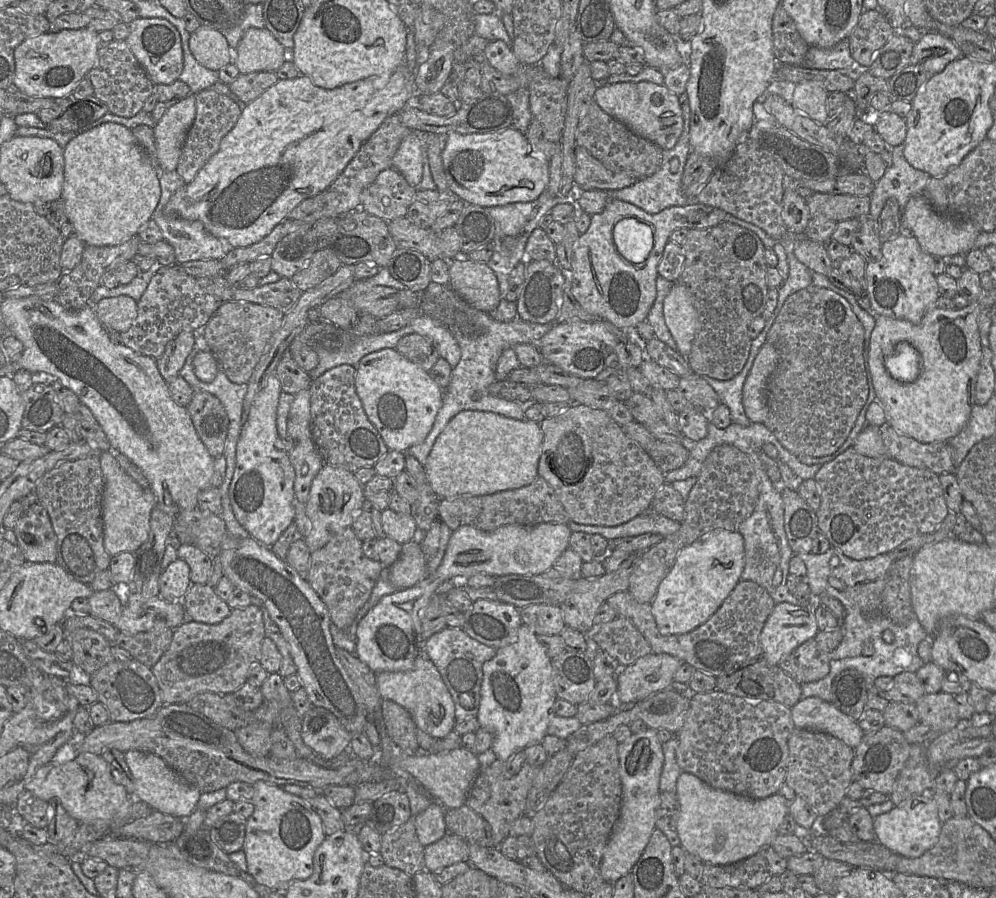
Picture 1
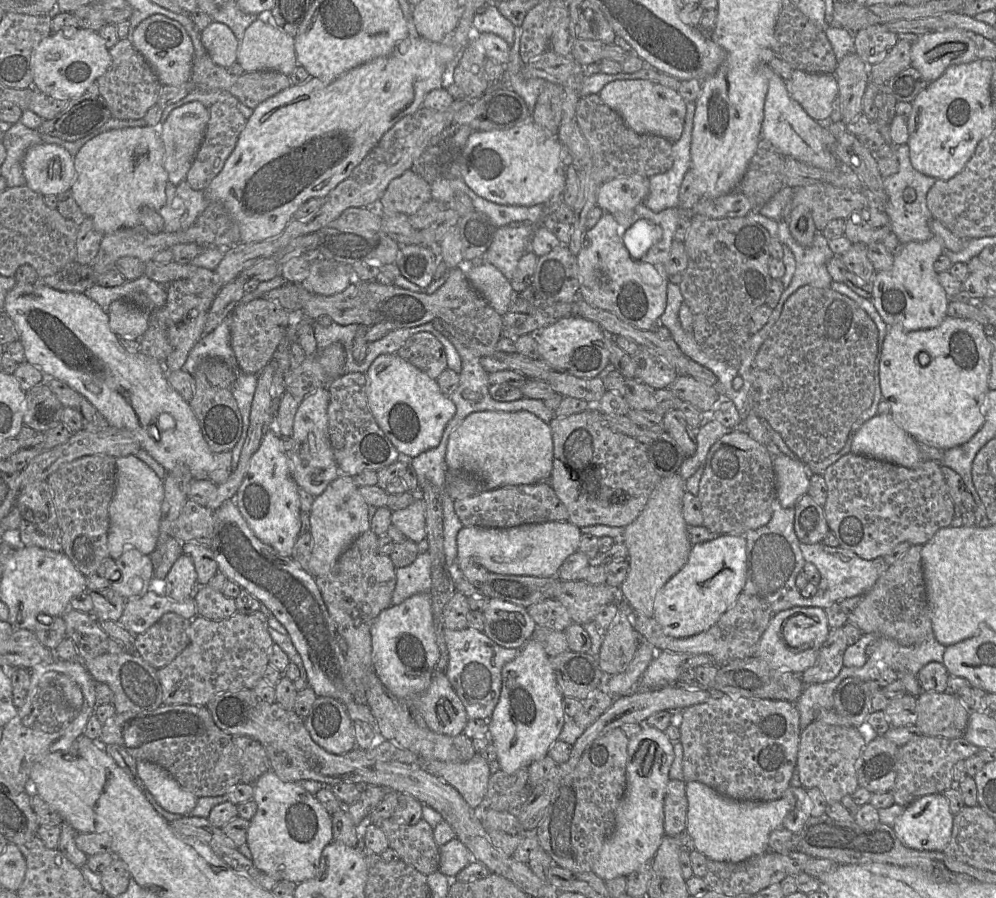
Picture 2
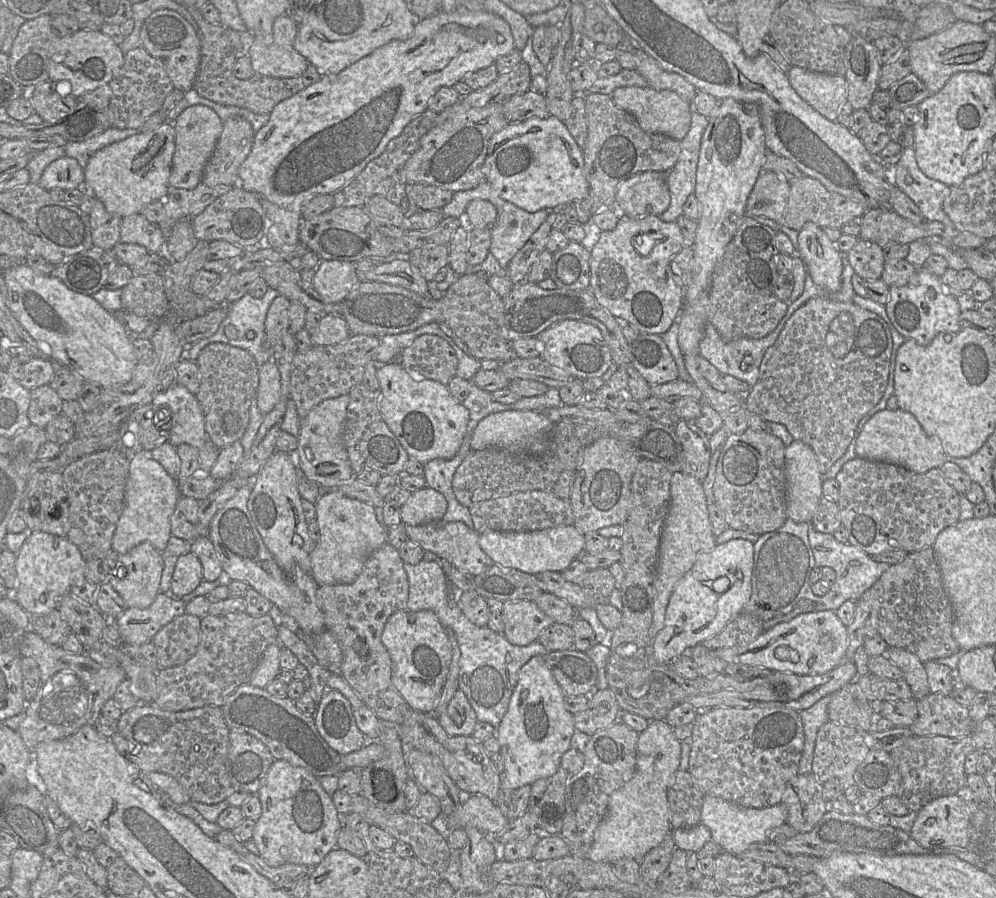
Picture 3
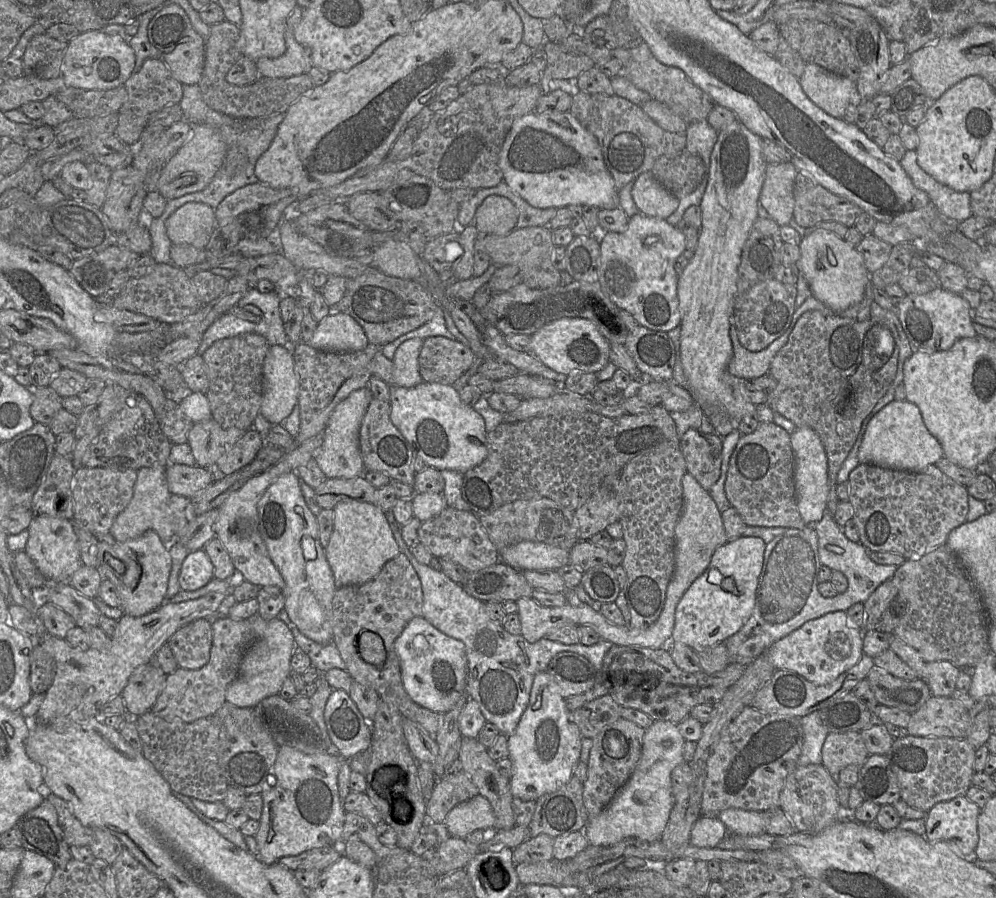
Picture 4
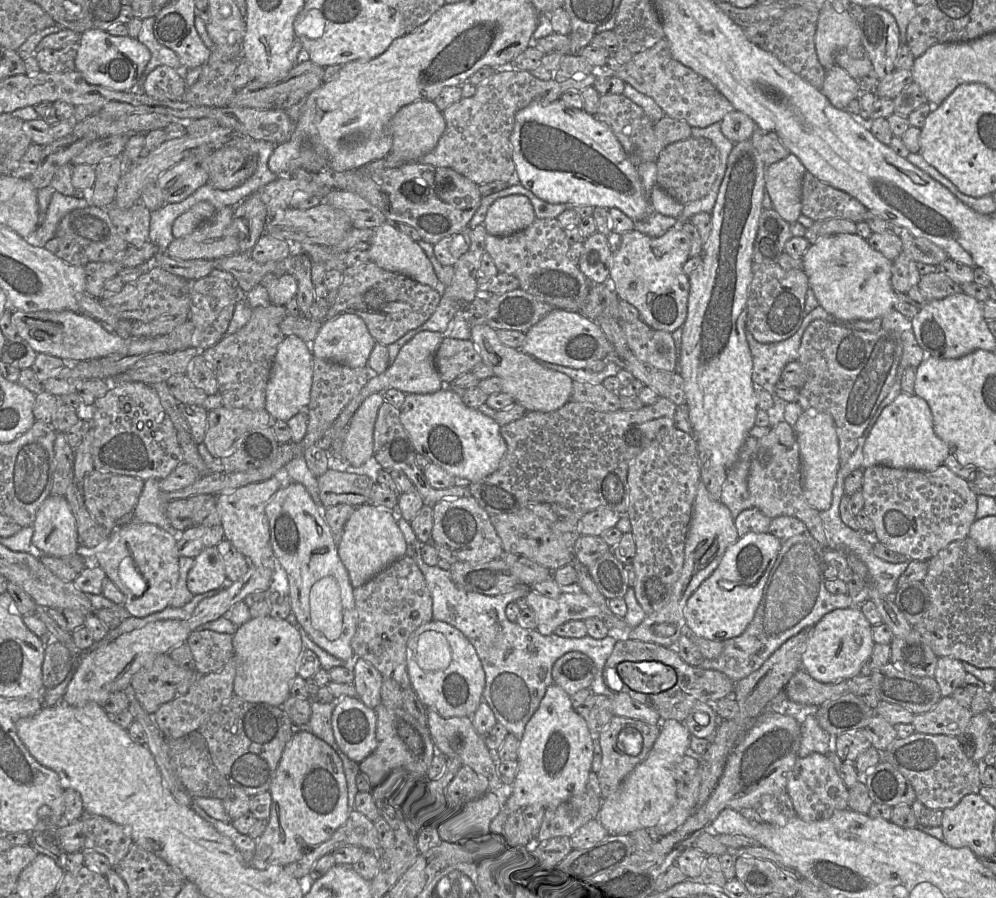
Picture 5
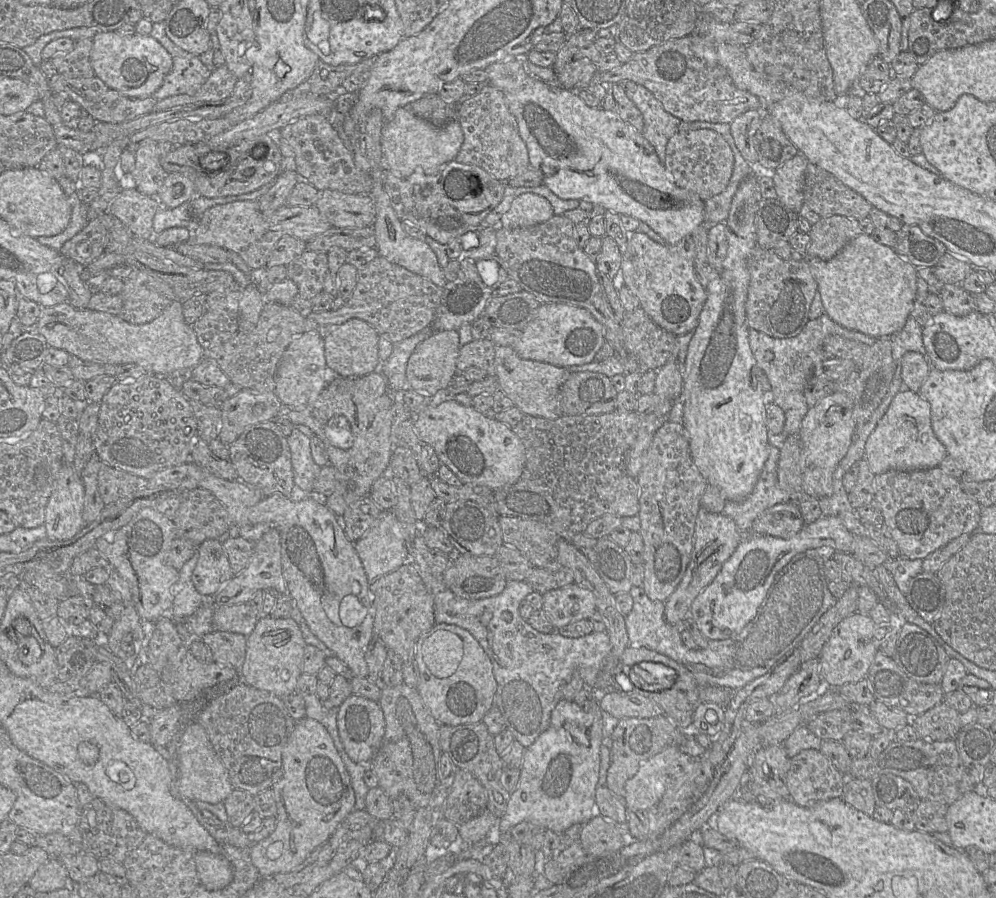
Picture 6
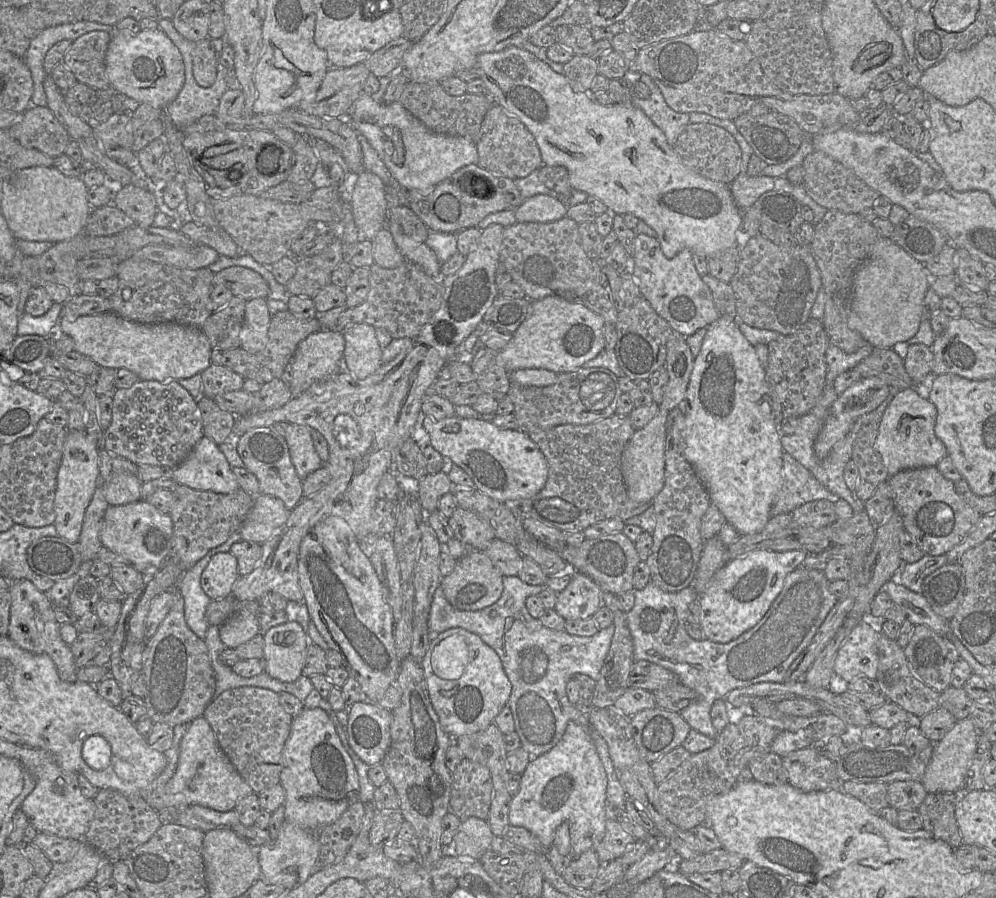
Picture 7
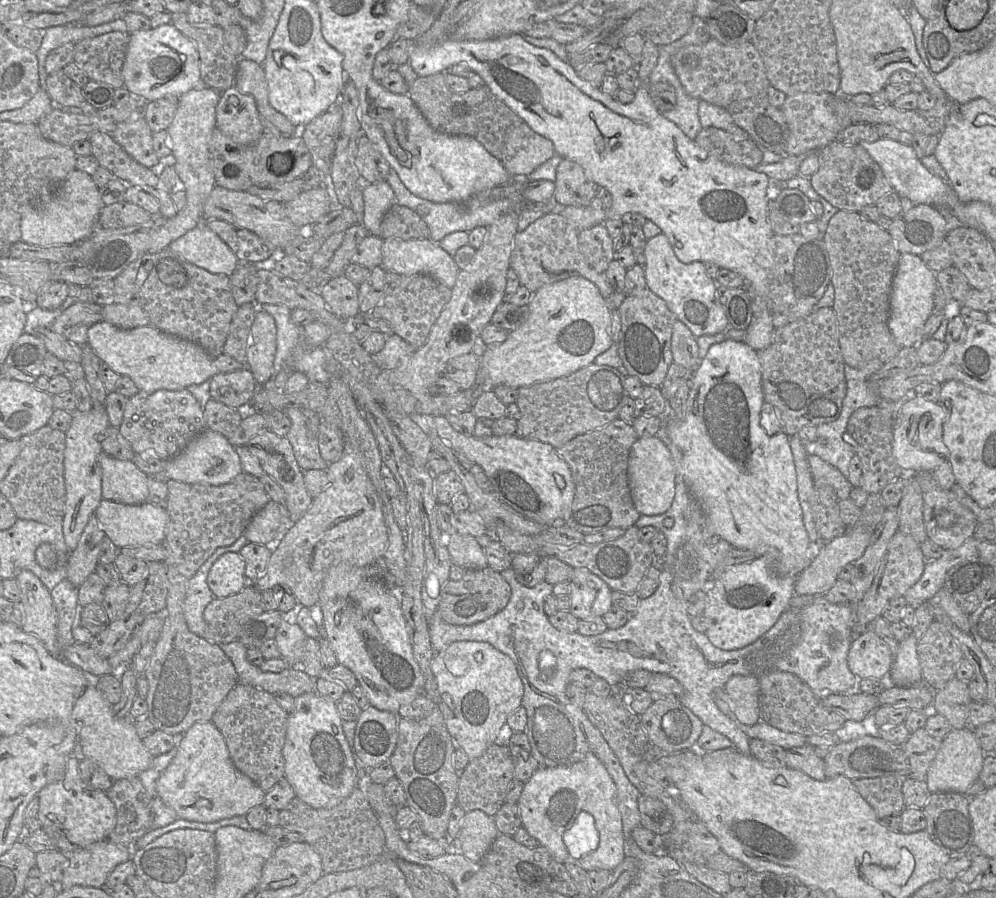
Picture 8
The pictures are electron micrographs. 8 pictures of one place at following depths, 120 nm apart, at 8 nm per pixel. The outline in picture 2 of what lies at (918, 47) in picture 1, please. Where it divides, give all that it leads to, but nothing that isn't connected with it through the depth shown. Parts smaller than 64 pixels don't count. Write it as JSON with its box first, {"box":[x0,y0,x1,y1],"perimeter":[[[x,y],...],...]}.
{"box":[911,29,977,83],"perimeter":[[[960,29],[924,34],[911,44],[911,66],[930,83],[945,70],[977,59],[975,42]]]}

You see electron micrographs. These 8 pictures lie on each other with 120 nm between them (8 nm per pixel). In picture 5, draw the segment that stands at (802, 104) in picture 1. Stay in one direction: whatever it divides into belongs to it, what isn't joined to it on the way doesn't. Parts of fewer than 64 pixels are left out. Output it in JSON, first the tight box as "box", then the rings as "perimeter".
{"box":[820,64,859,110],"perimeter":[[[834,64],[826,70],[820,91],[835,108],[844,110],[851,100],[859,98],[859,89],[847,72]]]}

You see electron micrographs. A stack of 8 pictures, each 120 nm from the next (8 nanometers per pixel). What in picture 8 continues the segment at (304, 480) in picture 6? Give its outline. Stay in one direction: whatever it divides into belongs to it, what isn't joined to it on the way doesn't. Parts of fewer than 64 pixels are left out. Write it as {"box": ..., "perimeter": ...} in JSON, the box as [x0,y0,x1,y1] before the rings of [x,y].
{"box":[285,407,328,470],"perimeter":[[[291,407],[285,410],[285,413],[291,422],[286,438],[292,445],[294,456],[301,470],[327,470],[328,463],[321,457],[317,435],[309,429],[309,419],[304,411]]]}

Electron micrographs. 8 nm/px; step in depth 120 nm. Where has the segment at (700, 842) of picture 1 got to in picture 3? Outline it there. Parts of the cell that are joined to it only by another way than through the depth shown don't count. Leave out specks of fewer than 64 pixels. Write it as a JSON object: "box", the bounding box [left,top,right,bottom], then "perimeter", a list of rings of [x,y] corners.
{"box":[701,795,787,855],"perimeter":[[[704,795],[702,799],[701,820],[711,833],[711,841],[719,845],[724,852],[738,855],[754,843],[767,841],[771,829],[787,820],[787,810],[781,803],[761,808],[746,808],[730,803],[720,797]]]}

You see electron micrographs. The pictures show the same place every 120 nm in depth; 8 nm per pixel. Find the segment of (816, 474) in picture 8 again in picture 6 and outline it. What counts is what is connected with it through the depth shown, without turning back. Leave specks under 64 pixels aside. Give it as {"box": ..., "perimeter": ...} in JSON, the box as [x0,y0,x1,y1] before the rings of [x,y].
{"box":[723,444,790,534],"perimeter":[[[770,444],[769,456],[752,492],[742,500],[727,500],[723,514],[731,518],[738,530],[750,534],[753,521],[766,509],[790,501],[790,495],[780,488],[777,467],[780,449]]]}

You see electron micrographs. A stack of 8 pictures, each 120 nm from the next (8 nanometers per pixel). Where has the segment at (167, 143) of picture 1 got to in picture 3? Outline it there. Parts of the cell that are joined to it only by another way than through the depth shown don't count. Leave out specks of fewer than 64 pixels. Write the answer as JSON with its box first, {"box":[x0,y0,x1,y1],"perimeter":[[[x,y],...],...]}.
{"box":[168,105,223,189],"perimeter":[[[193,105],[183,110],[172,124],[175,129],[175,151],[168,184],[173,188],[193,189],[201,182],[204,168],[222,133],[223,121],[211,108]]]}

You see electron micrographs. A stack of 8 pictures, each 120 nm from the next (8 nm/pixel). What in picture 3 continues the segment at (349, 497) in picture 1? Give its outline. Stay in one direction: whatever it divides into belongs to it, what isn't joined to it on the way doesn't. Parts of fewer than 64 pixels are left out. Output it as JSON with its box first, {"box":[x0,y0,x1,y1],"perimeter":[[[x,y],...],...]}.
{"box":[309,492,387,586],"perimeter":[[[340,492],[322,494],[315,508],[319,540],[309,555],[311,576],[319,586],[354,582],[366,559],[387,543],[387,528],[377,520],[375,507]]]}

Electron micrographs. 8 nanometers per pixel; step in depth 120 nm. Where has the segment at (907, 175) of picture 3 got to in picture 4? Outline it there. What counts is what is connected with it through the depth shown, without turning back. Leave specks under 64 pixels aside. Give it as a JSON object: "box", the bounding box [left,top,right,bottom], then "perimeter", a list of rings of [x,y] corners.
{"box":[900,150,972,222],"perimeter":[[[906,150],[900,164],[913,184],[928,195],[940,215],[958,222],[972,217],[970,192],[957,192],[936,181],[918,165],[916,151]]]}

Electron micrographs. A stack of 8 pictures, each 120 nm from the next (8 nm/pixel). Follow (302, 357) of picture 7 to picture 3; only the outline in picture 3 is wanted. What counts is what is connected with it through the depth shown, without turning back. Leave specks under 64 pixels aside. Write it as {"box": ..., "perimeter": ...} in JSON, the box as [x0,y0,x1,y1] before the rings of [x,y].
{"box":[257,359,281,415],"perimeter":[[[269,359],[259,368],[257,405],[263,415],[271,412],[279,402],[281,377],[274,360]]]}

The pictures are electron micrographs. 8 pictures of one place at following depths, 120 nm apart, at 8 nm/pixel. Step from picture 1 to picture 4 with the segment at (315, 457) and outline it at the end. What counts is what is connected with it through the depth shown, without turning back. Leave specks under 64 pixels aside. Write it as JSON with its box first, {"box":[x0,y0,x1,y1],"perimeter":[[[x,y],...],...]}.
{"box":[315,386,373,479],"perimeter":[[[367,386],[360,388],[342,400],[331,413],[323,431],[321,454],[315,458],[326,478],[350,479],[365,473],[359,446],[359,432],[363,417],[373,398]]]}

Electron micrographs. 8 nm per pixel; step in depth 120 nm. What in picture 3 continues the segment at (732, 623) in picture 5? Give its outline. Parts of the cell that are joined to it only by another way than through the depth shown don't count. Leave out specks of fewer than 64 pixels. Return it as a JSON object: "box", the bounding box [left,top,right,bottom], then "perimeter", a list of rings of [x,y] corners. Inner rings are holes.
{"box":[651,538,754,663],"perimeter":[[[741,538],[717,544],[712,550],[701,553],[697,557],[691,570],[676,584],[667,606],[664,627],[651,641],[651,653],[657,663],[671,663],[681,656],[685,649],[693,648],[720,633],[729,622],[743,612],[752,593],[753,563],[754,543]],[[724,576],[730,577],[730,586],[725,592],[718,593],[713,583]]]}

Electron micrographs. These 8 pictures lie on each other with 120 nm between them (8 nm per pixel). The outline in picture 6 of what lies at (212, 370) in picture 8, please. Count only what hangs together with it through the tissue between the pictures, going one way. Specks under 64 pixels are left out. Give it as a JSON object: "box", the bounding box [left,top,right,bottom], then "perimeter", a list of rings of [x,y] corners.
{"box":[36,301,204,377],"perimeter":[[[180,301],[171,303],[154,320],[139,325],[131,324],[119,315],[77,309],[65,302],[43,308],[36,326],[37,333],[45,338],[49,347],[65,350],[89,362],[112,365],[136,363],[161,377],[190,371],[204,357],[204,348],[198,342],[193,327],[186,323]]]}

